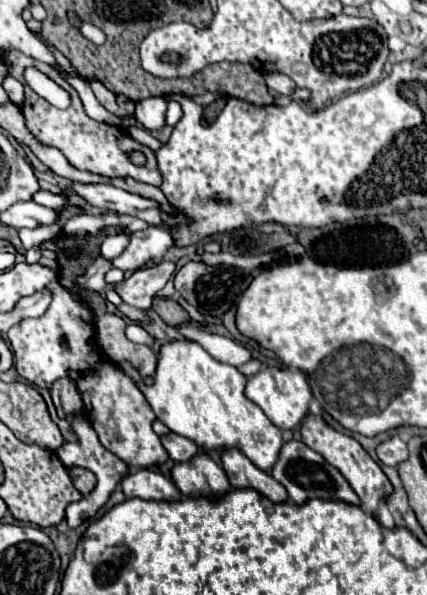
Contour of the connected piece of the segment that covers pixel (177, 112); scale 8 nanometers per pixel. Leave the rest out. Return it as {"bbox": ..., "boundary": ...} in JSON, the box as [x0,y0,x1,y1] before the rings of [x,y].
{"bbox":[165,102,181,126],"boundary":[[[169,102],[169,108],[165,112],[167,126],[175,126],[179,122],[179,118],[181,118],[181,106],[177,102]]]}

